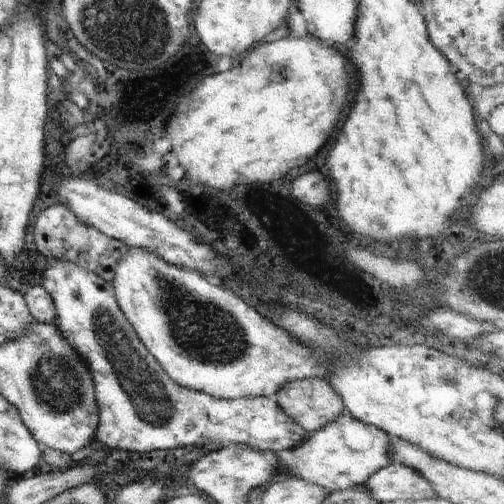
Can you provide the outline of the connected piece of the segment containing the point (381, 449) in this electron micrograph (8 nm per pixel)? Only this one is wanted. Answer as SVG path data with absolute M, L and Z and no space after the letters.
M343 413L322 429L310 433L301 444L274 452L274 457L278 472L330 493L364 485L370 476L391 464L388 438L381 429Z

